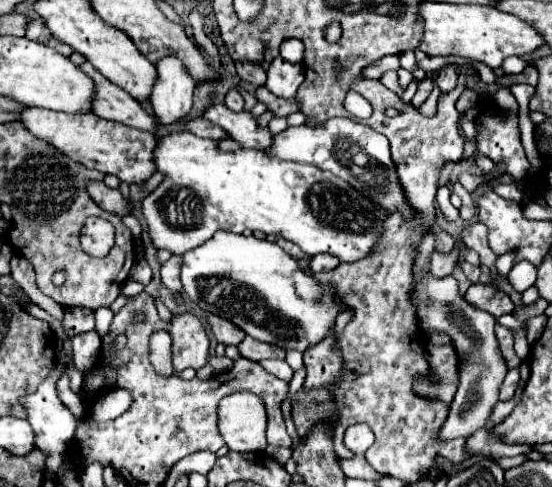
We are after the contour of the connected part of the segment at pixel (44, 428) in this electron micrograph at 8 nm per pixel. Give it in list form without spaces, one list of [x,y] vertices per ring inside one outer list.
[[[59,361],[57,367],[53,369],[53,375],[49,375],[49,379],[45,383],[41,383],[41,387],[33,393],[33,395],[27,395],[23,399],[25,407],[27,407],[27,413],[29,413],[29,423],[35,431],[35,443],[39,449],[43,449],[49,459],[47,459],[47,467],[49,469],[57,469],[57,463],[61,463],[61,453],[69,447],[69,441],[73,441],[75,437],[75,429],[77,429],[77,419],[71,415],[71,411],[61,403],[61,399],[57,397],[57,389],[55,389],[55,383],[57,379],[61,377],[65,365]]]

